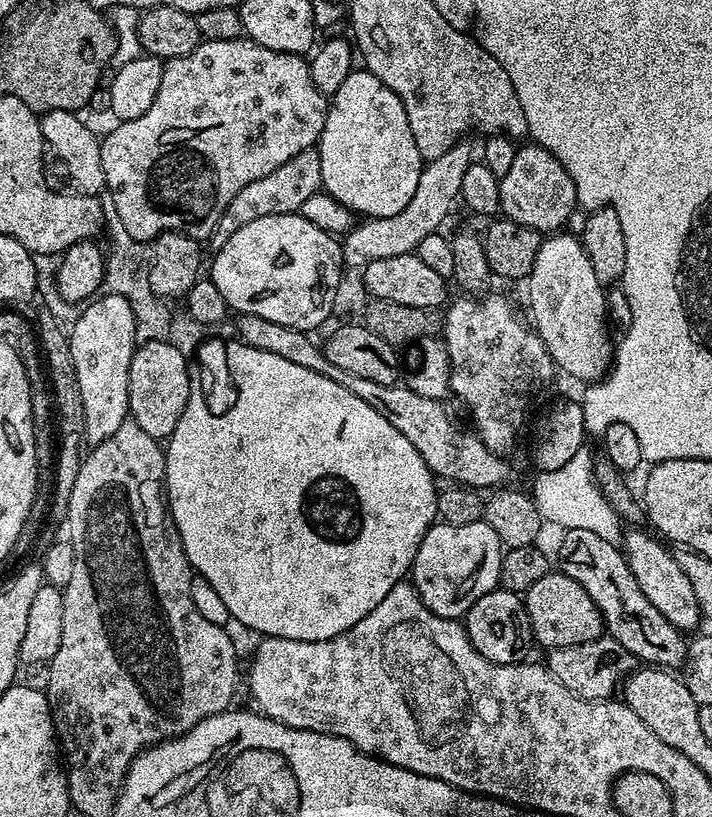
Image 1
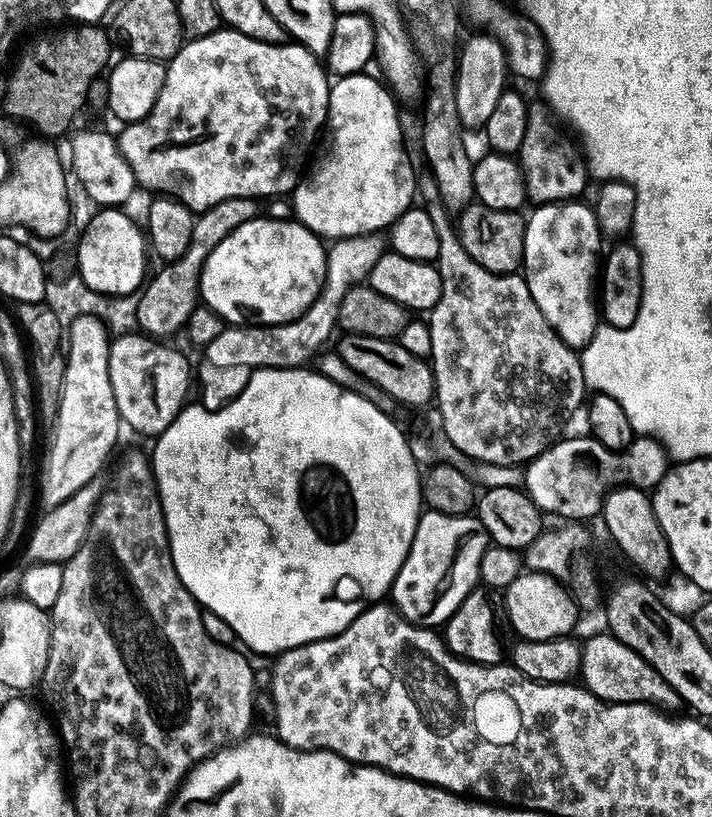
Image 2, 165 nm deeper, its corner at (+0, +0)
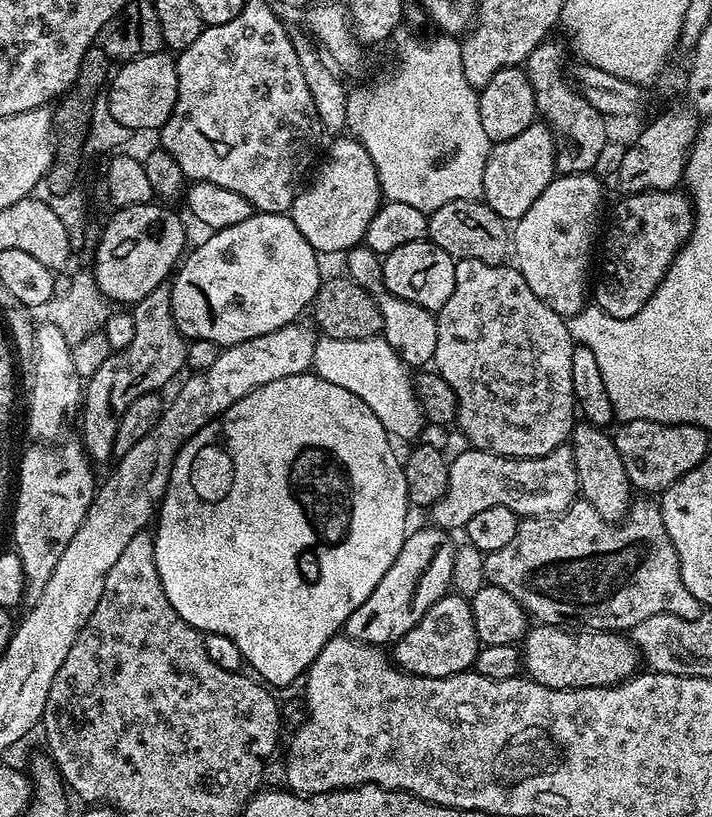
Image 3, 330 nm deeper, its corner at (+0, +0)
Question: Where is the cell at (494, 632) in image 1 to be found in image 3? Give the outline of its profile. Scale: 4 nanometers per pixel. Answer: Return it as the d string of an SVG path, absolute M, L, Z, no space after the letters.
M446 594L424 614L391 649L390 656L396 667L404 672L426 678L446 678L467 672L475 665L482 645L472 617L471 603L459 594Z

